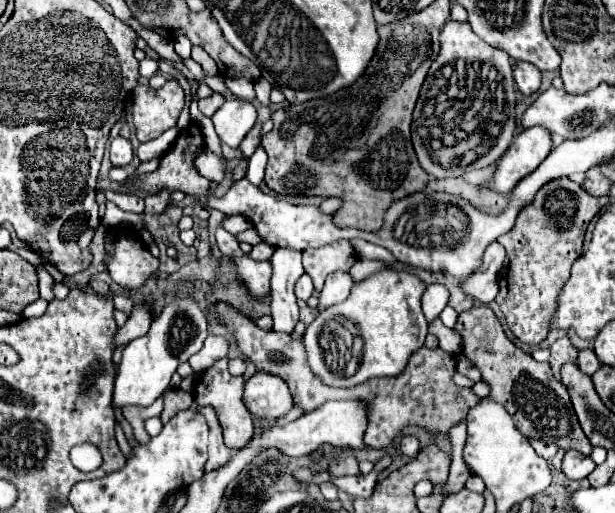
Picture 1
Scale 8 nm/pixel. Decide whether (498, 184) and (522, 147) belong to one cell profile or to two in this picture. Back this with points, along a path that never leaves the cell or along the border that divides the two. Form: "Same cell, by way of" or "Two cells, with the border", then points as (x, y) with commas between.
Same cell, by way of (516, 159)

